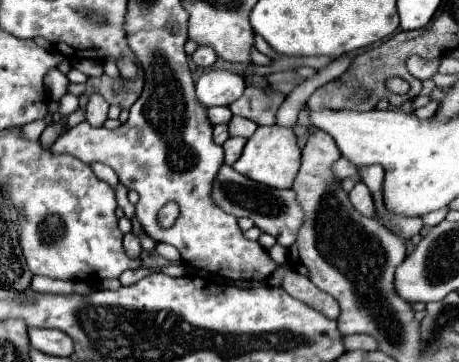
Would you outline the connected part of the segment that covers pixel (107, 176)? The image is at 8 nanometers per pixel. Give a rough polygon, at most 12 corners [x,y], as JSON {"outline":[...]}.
{"outline":[[91,164],[95,176],[111,188],[119,186],[119,178],[105,164]]}

